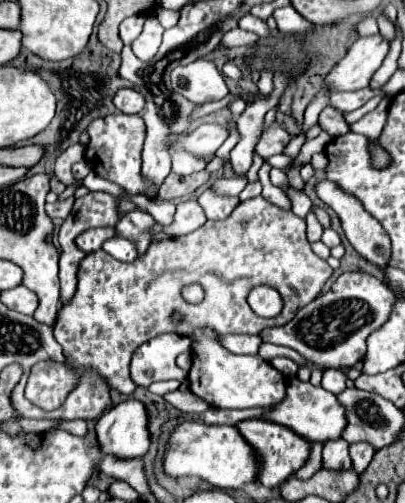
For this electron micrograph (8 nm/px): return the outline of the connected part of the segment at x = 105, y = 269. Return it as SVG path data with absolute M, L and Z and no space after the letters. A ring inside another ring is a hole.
M261 195L255 199L241 201L231 217L225 221L207 221L203 227L199 227L195 233L187 233L181 237L161 239L149 245L149 249L137 257L133 263L121 263L113 257L109 257L105 251L93 251L89 253L81 263L79 269L79 285L77 293L71 299L71 303L63 305L59 311L59 319L55 323L55 339L63 347L65 363L38 362L31 369L29 381L27 381L27 399L31 399L41 409L57 409L63 405L67 395L73 391L73 387L79 383L79 373L85 373L89 369L95 369L99 377L119 393L133 393L135 385L129 377L129 361L133 351L159 335L165 333L177 333L177 335L191 335L195 329L211 329L217 335L227 333L249 333L259 335L267 327L279 327L289 323L301 307L311 303L323 289L325 281L331 277L333 269L327 265L327 261L319 259L311 249L305 235L305 219L297 217L289 209L281 209L273 205L271 201L263 199ZM187 283L199 283L205 289L205 299L197 305L187 303L181 297L181 289ZM267 285L279 291L283 299L283 311L277 317L265 319L251 311L247 303L247 295L253 287ZM179 311L185 319L181 323L171 321L171 313Z

